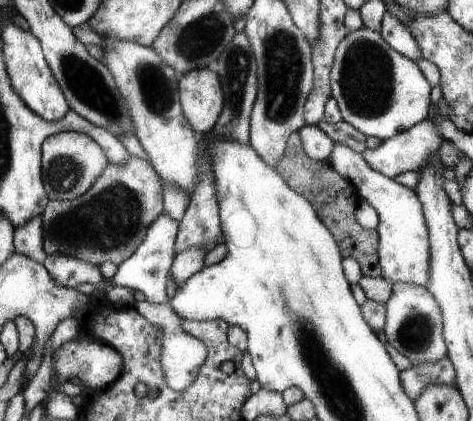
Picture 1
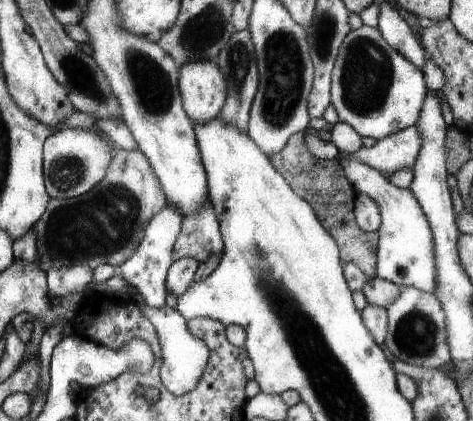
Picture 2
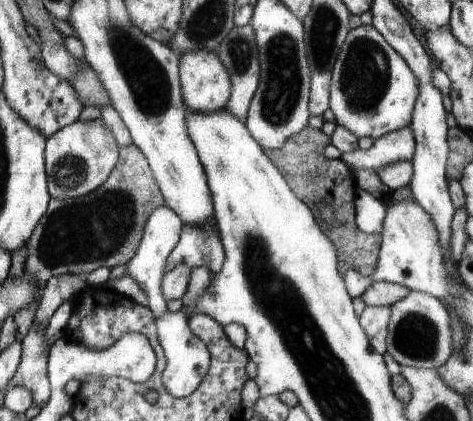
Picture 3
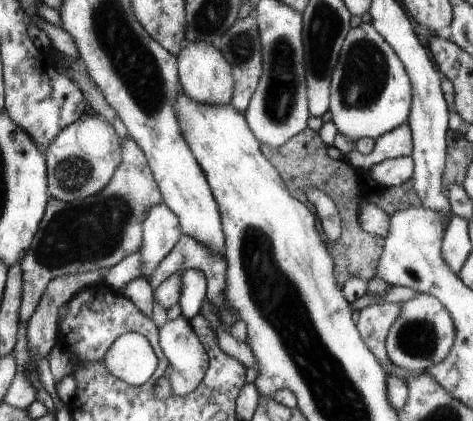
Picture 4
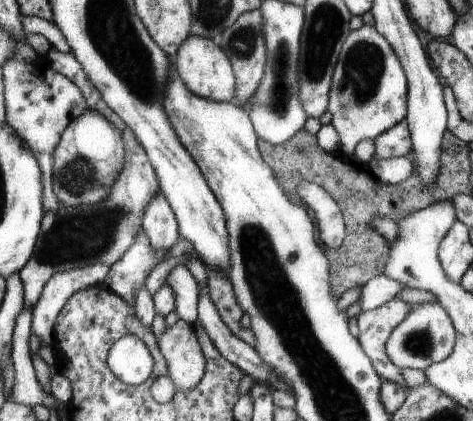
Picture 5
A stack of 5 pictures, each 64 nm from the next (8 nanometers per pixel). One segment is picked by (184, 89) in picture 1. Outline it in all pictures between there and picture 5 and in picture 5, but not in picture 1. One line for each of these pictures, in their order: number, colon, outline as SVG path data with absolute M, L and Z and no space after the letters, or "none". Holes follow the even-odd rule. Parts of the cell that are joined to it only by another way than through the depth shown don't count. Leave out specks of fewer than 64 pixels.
2: M191 60L179 68L179 96L183 112L193 124L219 118L227 84L215 60Z
3: M193 50L179 56L179 84L181 84L185 110L197 114L225 110L225 104L231 94L231 82L227 78L225 66L221 66L217 52L207 52L207 50Z
4: M189 42L187 46L183 46L183 50L177 54L175 60L177 60L181 94L185 94L191 102L203 106L225 106L231 102L233 76L229 64L225 62L217 46L211 46L207 42Z
5: M189 36L179 46L175 58L173 58L177 74L183 78L183 84L189 92L193 92L199 98L207 98L213 102L231 102L235 96L235 74L231 68L231 62L227 54L221 50L217 40L201 38L201 36Z

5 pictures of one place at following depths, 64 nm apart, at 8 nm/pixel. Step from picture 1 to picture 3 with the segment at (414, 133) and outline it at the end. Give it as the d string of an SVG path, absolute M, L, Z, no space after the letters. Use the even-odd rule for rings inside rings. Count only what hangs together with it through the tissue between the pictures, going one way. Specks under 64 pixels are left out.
M409 126L395 130L391 134L385 134L373 142L367 150L355 150L349 154L341 154L339 160L351 170L351 168L363 168L363 170L377 170L387 164L395 164L401 160L413 160L415 152L415 138L413 130Z

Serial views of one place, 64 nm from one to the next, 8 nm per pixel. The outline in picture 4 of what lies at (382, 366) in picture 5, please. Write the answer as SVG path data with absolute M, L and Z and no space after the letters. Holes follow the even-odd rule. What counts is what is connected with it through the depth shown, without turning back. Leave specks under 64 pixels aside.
M377 304L377 306L367 306L359 312L359 316L355 318L355 328L359 332L359 336L363 338L367 350L377 358L379 366L385 370L385 374L389 376L391 372L391 362L387 358L387 350L385 350L385 338L389 334L389 326L393 324L393 320L399 314L399 304Z

